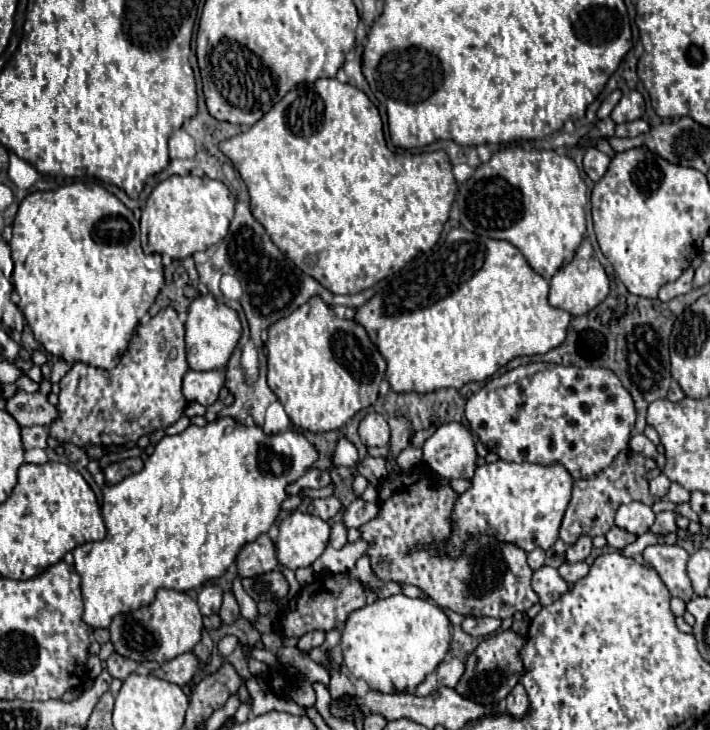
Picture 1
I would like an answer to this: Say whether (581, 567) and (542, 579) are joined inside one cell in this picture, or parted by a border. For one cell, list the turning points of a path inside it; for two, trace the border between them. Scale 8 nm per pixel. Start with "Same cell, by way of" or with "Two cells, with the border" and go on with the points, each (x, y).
Two cells, with the border (559, 569), (561, 578), (563, 578), (565, 582), (568, 582), (568, 584)

